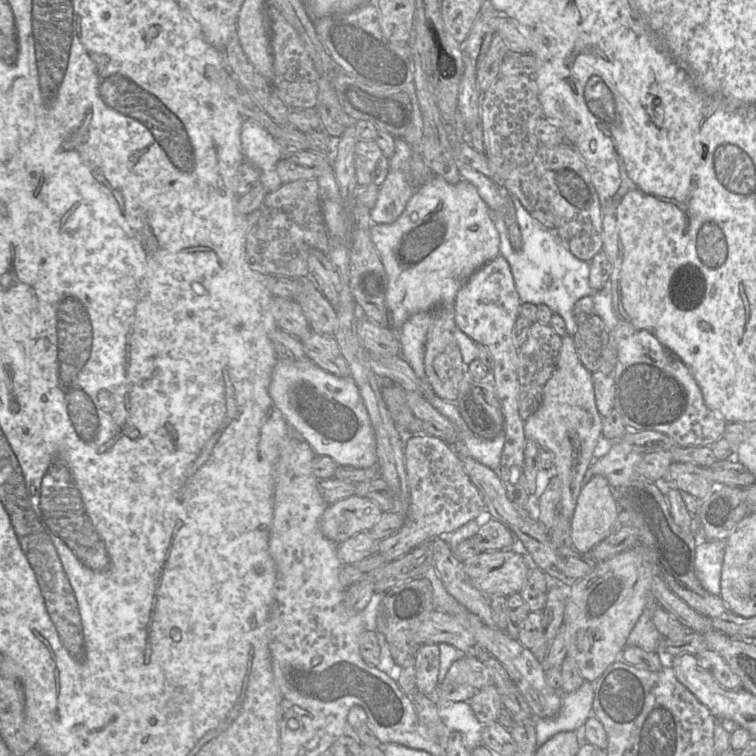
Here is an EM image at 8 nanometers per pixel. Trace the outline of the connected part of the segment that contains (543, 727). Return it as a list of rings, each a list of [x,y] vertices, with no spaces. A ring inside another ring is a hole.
[[[592,682],[584,683],[574,692],[562,693],[562,703],[558,714],[553,718],[535,718],[537,747],[543,745],[547,740],[559,732],[576,731],[583,726],[587,719],[593,714],[592,705],[594,688]]]

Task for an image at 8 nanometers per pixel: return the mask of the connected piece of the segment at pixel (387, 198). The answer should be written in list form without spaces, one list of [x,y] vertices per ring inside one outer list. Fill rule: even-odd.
[[[395,138],[395,151],[389,159],[389,171],[379,186],[375,206],[370,210],[372,223],[393,223],[404,211],[408,201],[417,188],[409,184],[409,165],[413,153],[412,147],[403,139]],[[387,206],[394,206],[392,215],[386,212]]]

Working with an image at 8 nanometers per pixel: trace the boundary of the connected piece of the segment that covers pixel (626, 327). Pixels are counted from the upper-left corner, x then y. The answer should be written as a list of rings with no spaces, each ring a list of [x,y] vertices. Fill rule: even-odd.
[[[619,321],[610,336],[618,349],[613,408],[621,415],[626,430],[658,431],[681,447],[710,447],[723,435],[727,422],[708,407],[700,385],[677,353],[628,323]]]

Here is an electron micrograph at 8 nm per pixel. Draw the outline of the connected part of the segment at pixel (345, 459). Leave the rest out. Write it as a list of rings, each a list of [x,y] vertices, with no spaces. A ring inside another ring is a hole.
[[[277,359],[269,385],[269,395],[294,434],[309,444],[318,456],[328,456],[338,466],[369,468],[377,464],[376,441],[371,421],[353,378],[335,376],[310,359]]]

